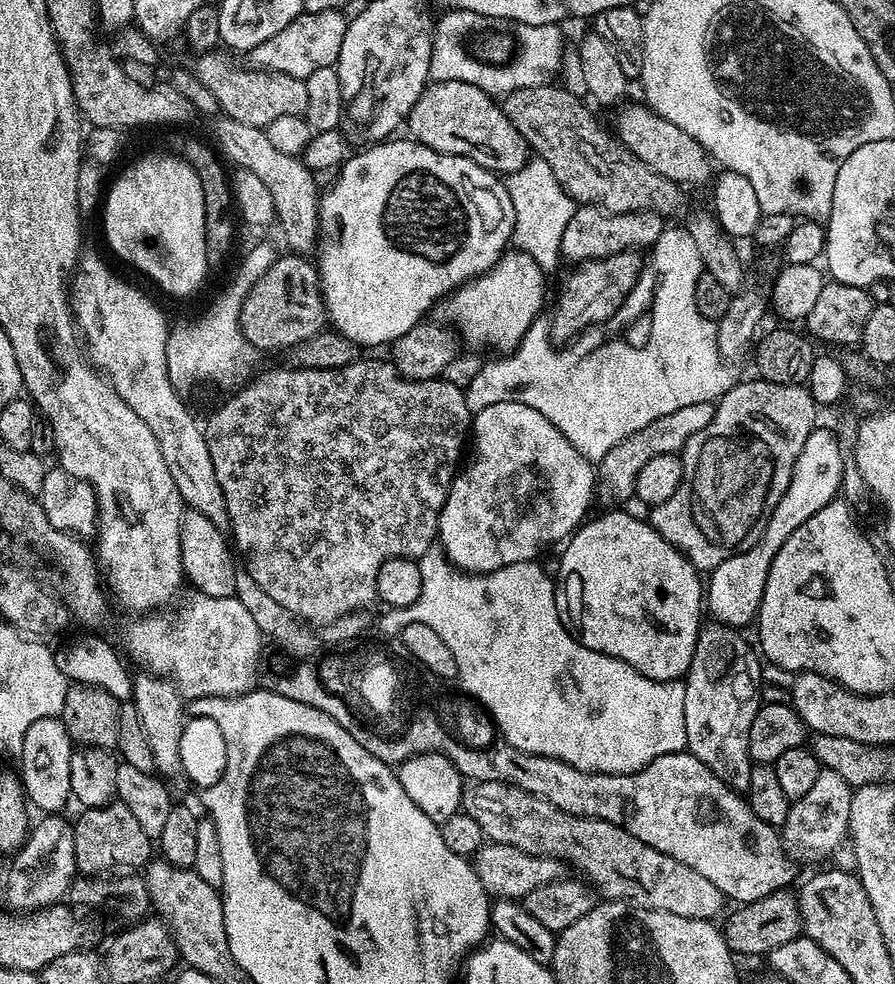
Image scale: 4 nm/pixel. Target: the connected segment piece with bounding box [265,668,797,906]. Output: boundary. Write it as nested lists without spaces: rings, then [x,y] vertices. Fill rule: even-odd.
[[[300,668],[293,672],[288,670],[284,675],[274,674],[274,686],[265,687],[265,691],[281,694],[284,698],[293,698],[294,702],[314,706],[315,709],[329,714],[330,718],[338,722],[356,742],[361,743],[366,750],[370,751],[370,754],[374,754],[384,764],[396,766],[418,753],[442,753],[450,758],[465,781],[513,784],[515,788],[526,790],[530,794],[558,806],[558,810],[563,812],[569,812],[575,816],[589,816],[593,820],[608,821],[612,825],[618,825],[638,838],[639,841],[646,842],[654,850],[678,858],[678,862],[690,866],[690,870],[698,870],[698,874],[702,874],[708,881],[714,882],[714,886],[718,886],[718,890],[722,890],[722,894],[729,901],[737,900],[735,903],[740,906],[753,904],[758,902],[758,898],[766,898],[772,892],[787,889],[788,883],[796,876],[797,865],[792,857],[784,851],[783,839],[779,831],[772,824],[762,822],[762,818],[758,818],[754,814],[753,808],[749,806],[747,799],[741,793],[734,791],[728,784],[722,782],[704,763],[699,762],[698,758],[694,758],[686,750],[662,755],[661,758],[656,758],[642,771],[632,772],[630,775],[602,775],[600,772],[583,772],[554,758],[526,754],[522,750],[510,746],[503,738],[493,738],[492,750],[488,750],[486,754],[482,754],[482,752],[475,754],[474,750],[464,753],[462,746],[454,744],[454,740],[450,736],[446,740],[434,714],[430,714],[430,712],[424,712],[418,716],[416,726],[414,726],[414,734],[410,732],[406,742],[401,739],[391,740],[374,736],[369,727],[363,727],[352,714],[353,709],[347,701],[321,688],[310,690],[310,682],[306,679],[304,669]]]

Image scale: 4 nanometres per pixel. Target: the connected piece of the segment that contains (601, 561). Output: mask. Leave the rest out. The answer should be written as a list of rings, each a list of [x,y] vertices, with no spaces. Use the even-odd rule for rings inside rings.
[[[604,510],[601,516],[594,517],[595,515],[593,515],[587,522],[581,524],[563,545],[565,548],[564,553],[560,556],[560,573],[555,573],[554,576],[556,607],[559,608],[561,617],[566,621],[568,631],[582,646],[618,658],[622,662],[634,666],[634,670],[638,670],[638,674],[651,680],[681,679],[688,675],[688,667],[694,658],[694,650],[702,627],[702,619],[700,620],[700,608],[702,612],[701,573],[678,549],[670,546],[670,542],[666,542],[666,538],[662,538],[662,534],[658,534],[658,530],[654,530],[647,519],[639,520],[638,517],[631,516],[628,512],[620,511],[624,510]]]

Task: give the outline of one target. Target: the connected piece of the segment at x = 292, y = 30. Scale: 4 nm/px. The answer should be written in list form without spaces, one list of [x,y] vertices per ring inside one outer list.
[[[339,8],[301,12],[286,30],[278,30],[274,38],[266,38],[262,46],[254,46],[247,52],[246,60],[253,68],[262,68],[265,72],[290,74],[299,80],[305,80],[314,70],[333,67],[342,50],[342,38],[346,38],[349,17]]]

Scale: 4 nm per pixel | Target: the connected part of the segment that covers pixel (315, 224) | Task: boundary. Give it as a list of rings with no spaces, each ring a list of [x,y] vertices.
[[[225,116],[209,119],[207,123],[225,159],[235,167],[252,170],[269,188],[274,200],[276,222],[280,224],[282,236],[289,247],[287,249],[295,255],[311,255],[320,238],[320,186],[316,184],[315,173],[309,171],[303,159],[280,153],[271,144],[265,129],[248,126]]]

